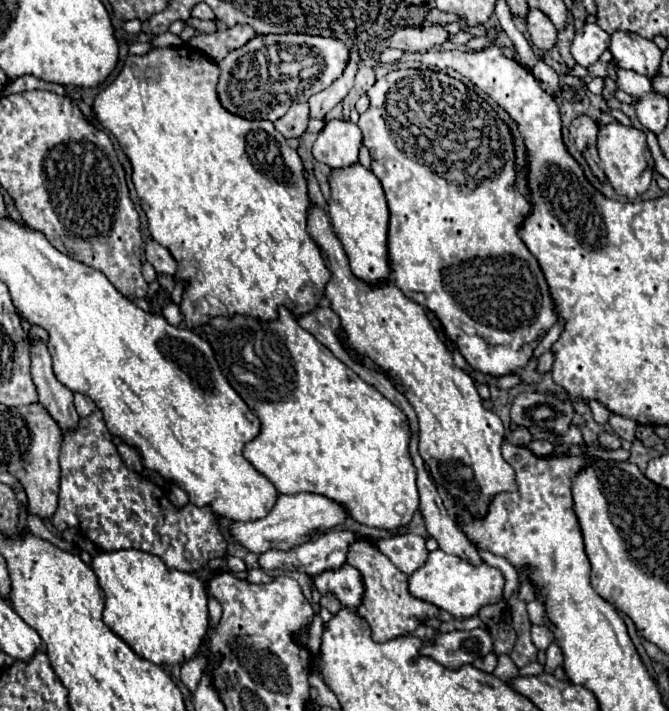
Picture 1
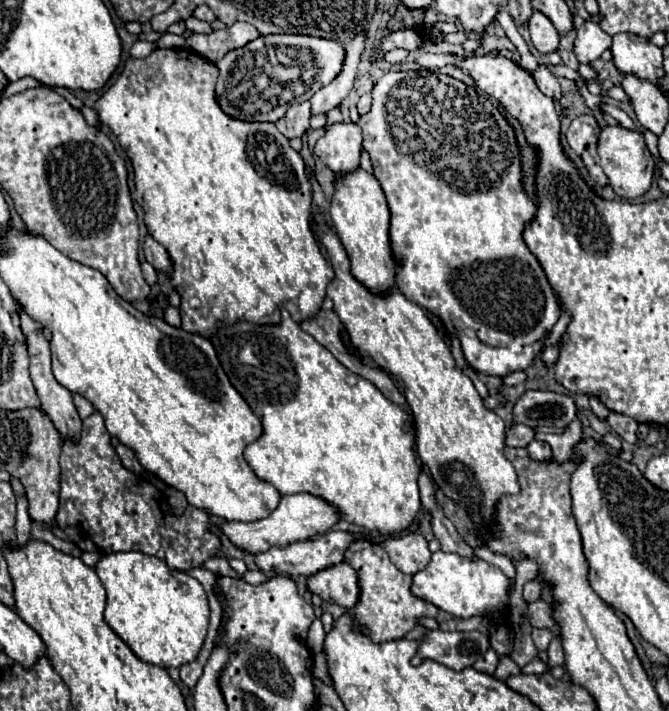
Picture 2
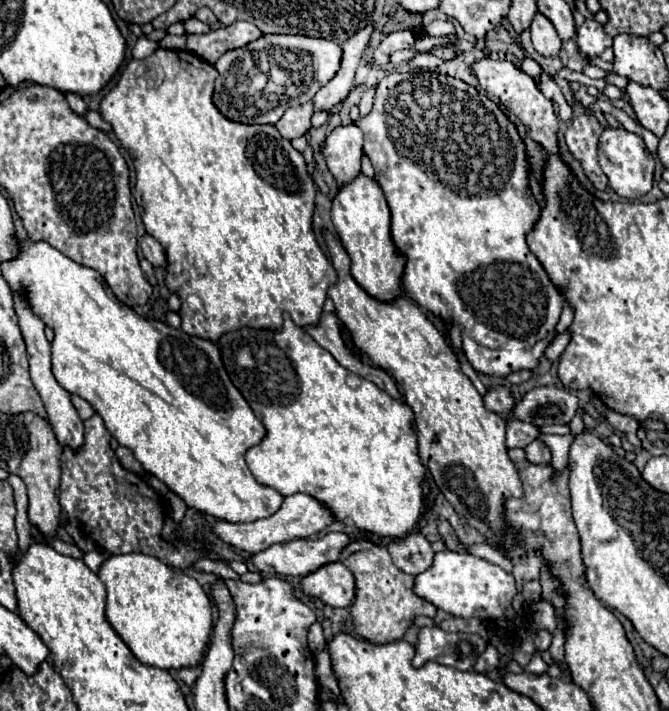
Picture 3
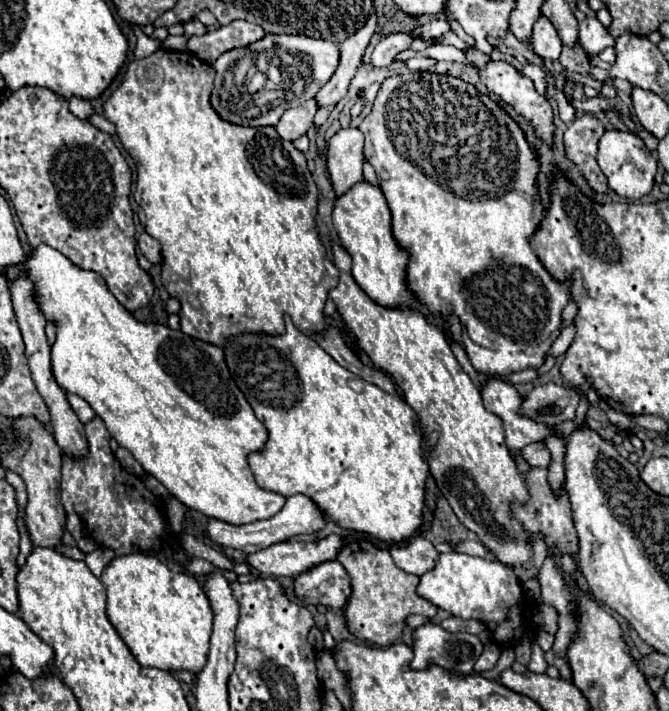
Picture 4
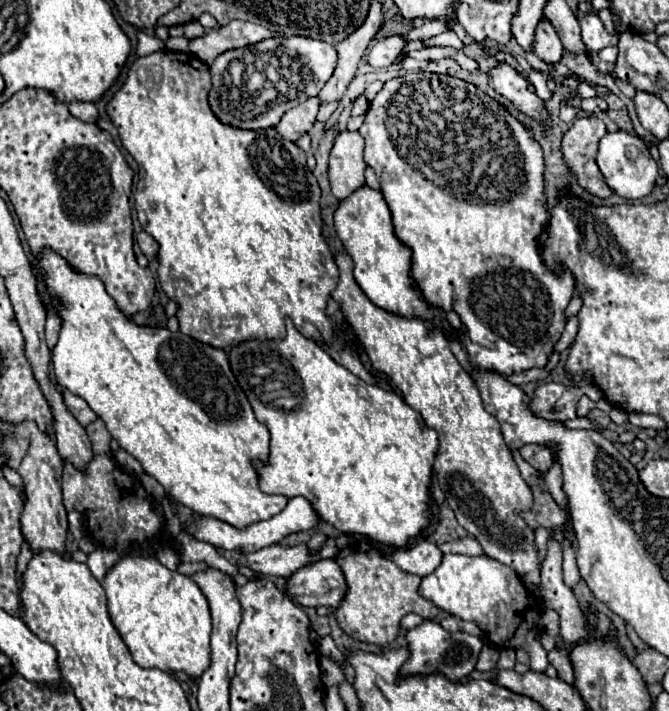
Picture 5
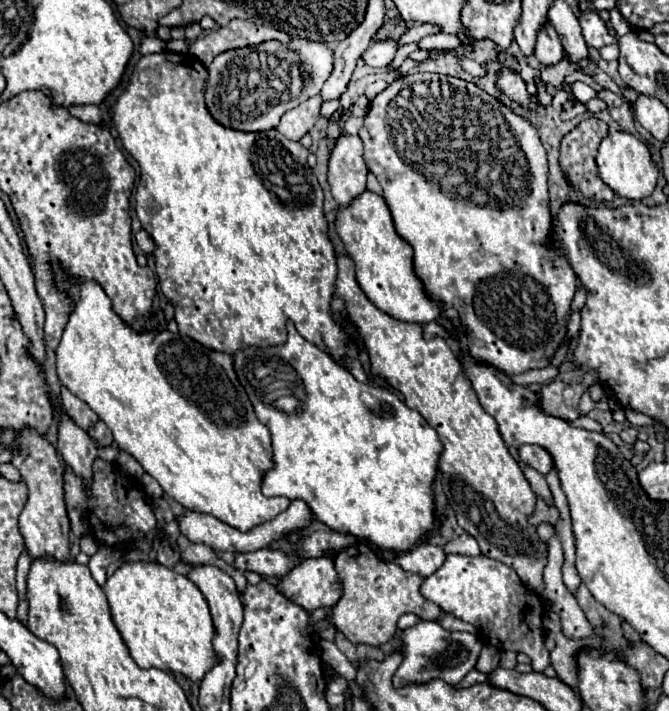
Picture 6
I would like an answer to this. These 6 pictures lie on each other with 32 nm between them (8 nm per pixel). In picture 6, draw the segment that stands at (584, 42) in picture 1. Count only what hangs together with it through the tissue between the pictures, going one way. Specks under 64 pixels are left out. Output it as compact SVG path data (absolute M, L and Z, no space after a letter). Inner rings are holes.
M582 10L580 14L580 26L582 26L582 36L588 46L592 48L602 48L612 42L616 42L616 36L612 36L606 28L606 22L598 16L596 10Z

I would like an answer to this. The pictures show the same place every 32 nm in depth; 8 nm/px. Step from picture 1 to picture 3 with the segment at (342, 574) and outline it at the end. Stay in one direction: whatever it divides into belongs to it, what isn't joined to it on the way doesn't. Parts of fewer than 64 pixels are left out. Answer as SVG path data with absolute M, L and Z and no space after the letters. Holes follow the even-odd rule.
M340 562L324 564L318 570L302 576L298 590L332 608L348 608L354 596L352 574Z

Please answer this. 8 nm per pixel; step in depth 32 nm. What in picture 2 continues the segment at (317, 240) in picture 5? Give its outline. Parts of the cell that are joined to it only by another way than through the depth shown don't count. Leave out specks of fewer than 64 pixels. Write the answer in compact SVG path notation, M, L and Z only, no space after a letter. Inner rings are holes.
M156 48L148 58L130 58L120 74L120 78L114 82L114 86L102 94L102 98L96 102L98 116L102 124L106 124L118 138L120 146L126 150L126 154L132 160L134 168L134 182L136 182L136 202L144 210L144 222L148 228L148 234L154 240L160 240L164 248L168 250L168 256L172 260L172 272L168 274L172 288L178 290L182 298L180 306L180 316L182 316L182 328L190 334L200 334L200 336L214 336L220 328L218 322L224 322L228 326L238 324L238 322L250 322L250 324L280 324L282 316L280 310L286 308L292 314L292 320L302 324L304 320L314 318L320 312L320 306L326 298L326 288L334 280L334 268L326 262L316 236L312 232L312 184L306 174L304 160L300 152L296 152L288 138L284 138L274 124L264 124L264 122L254 122L254 124L244 124L242 120L232 120L230 116L224 116L220 112L220 106L214 100L214 84L218 78L218 68L204 60L202 56L196 56L192 50L166 50L166 48ZM196 296L202 304L202 308L194 310L188 304L188 298Z

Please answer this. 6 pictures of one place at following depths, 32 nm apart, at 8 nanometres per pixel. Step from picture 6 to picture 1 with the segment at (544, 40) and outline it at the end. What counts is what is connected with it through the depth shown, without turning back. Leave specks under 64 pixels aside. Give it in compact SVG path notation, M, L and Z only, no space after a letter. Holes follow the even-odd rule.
M530 10L528 14L528 32L530 32L530 38L532 38L532 44L542 50L542 52L548 52L556 46L558 42L558 32L554 28L554 24L548 20L548 16L544 16L540 10Z

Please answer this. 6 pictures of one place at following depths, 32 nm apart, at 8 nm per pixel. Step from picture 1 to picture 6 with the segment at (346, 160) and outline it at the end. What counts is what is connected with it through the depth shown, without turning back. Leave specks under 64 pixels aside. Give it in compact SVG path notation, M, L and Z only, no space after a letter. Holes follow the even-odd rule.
M342 134L330 156L328 182L340 208L348 208L354 198L366 192L368 168L362 160L362 140Z

